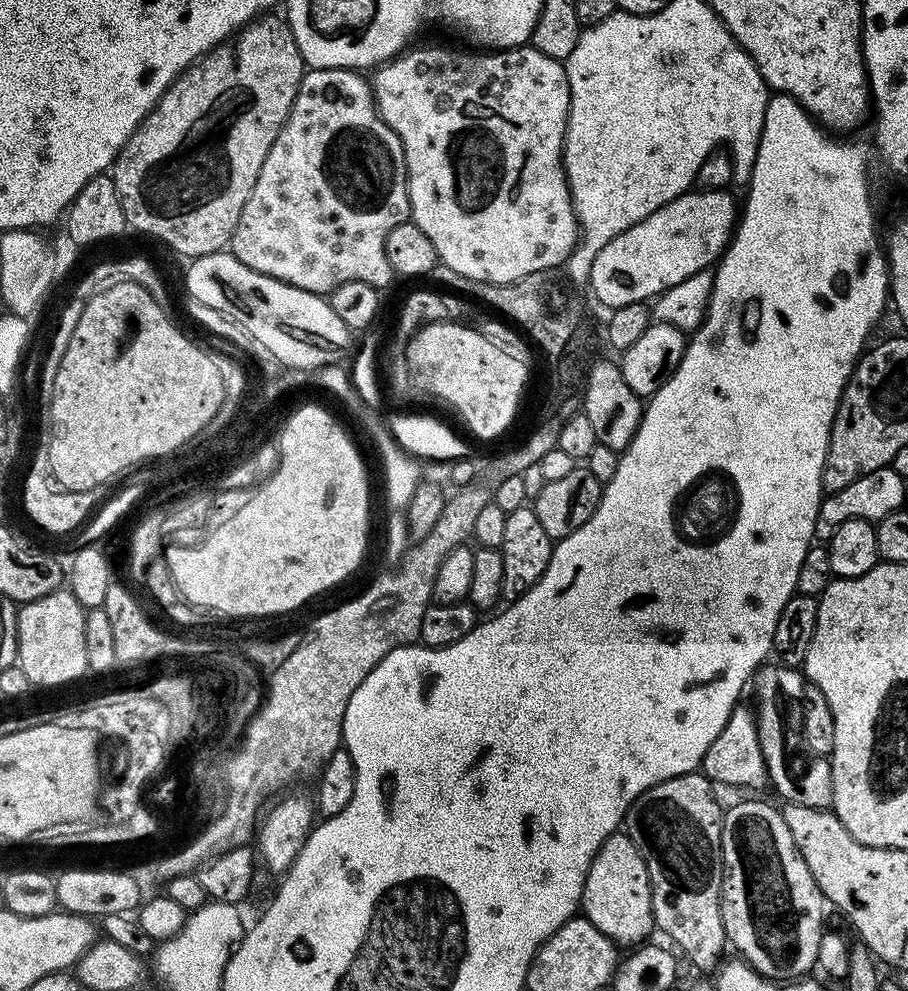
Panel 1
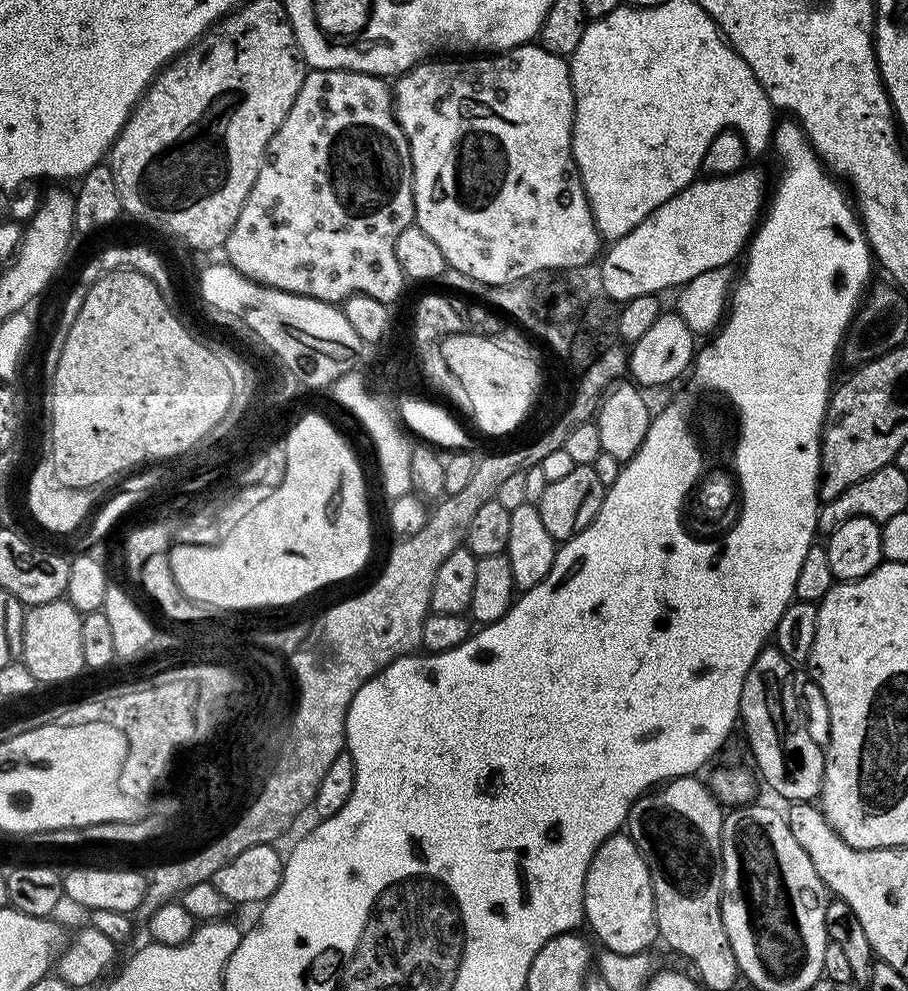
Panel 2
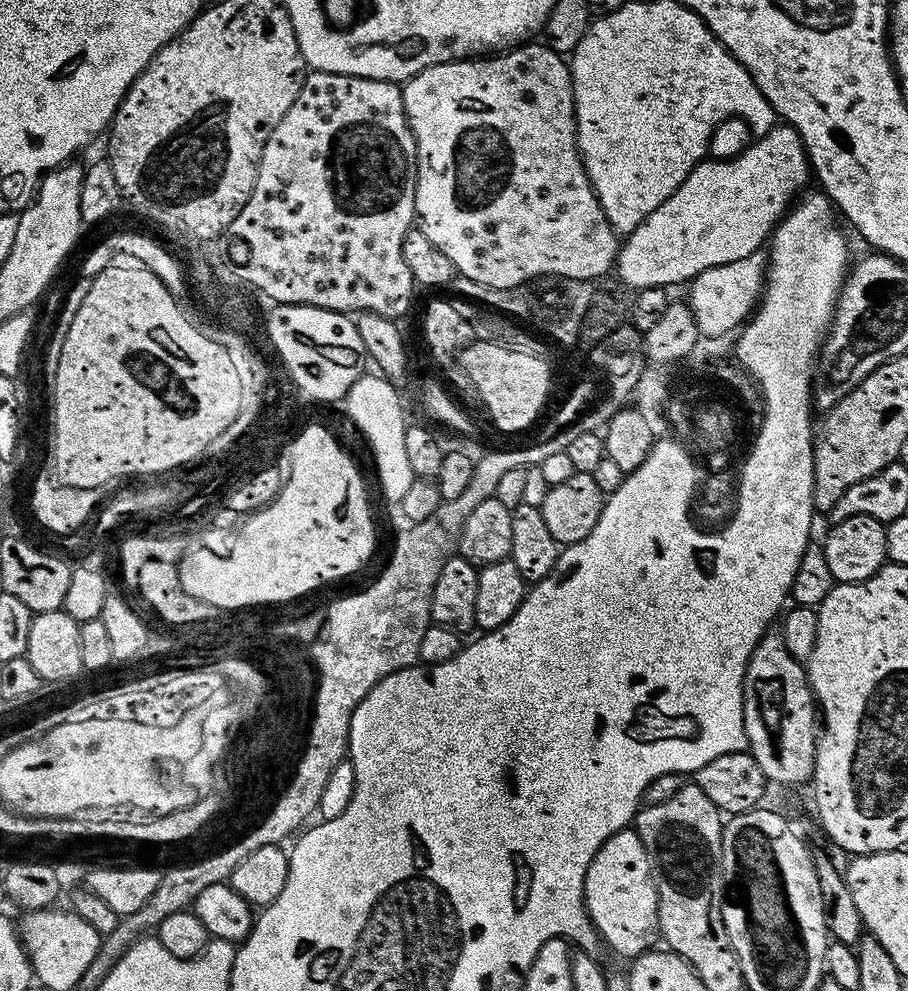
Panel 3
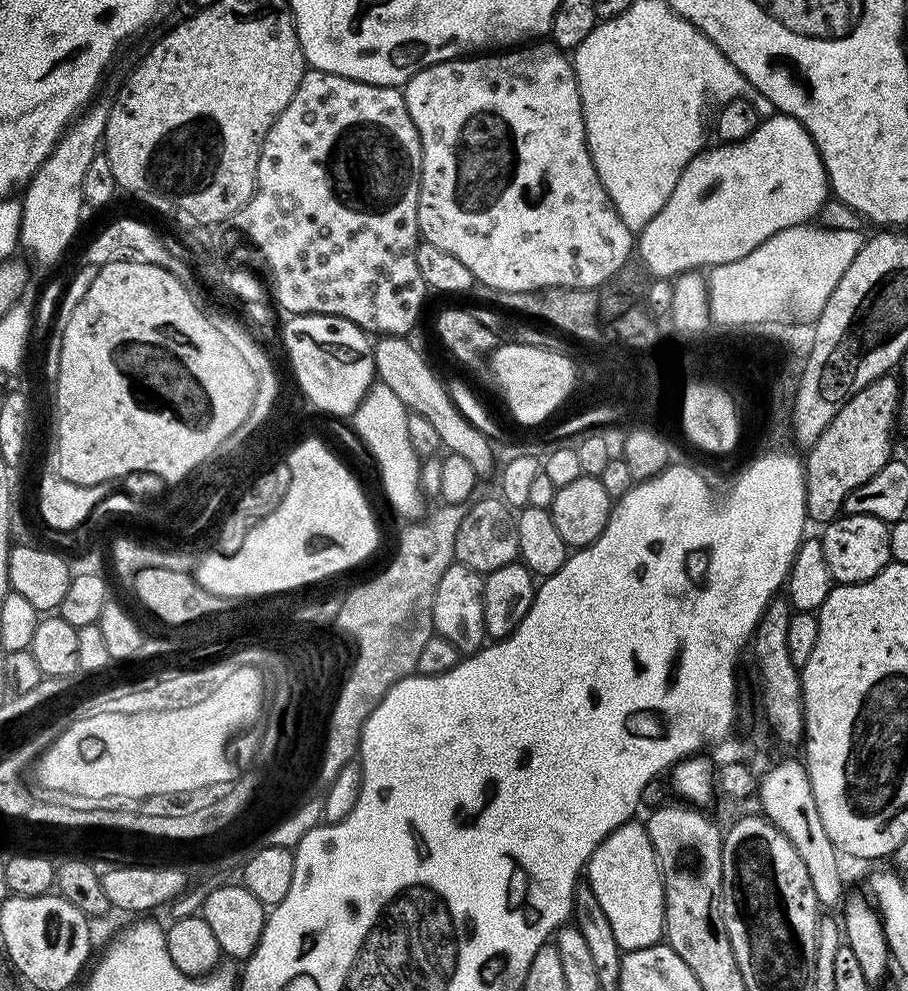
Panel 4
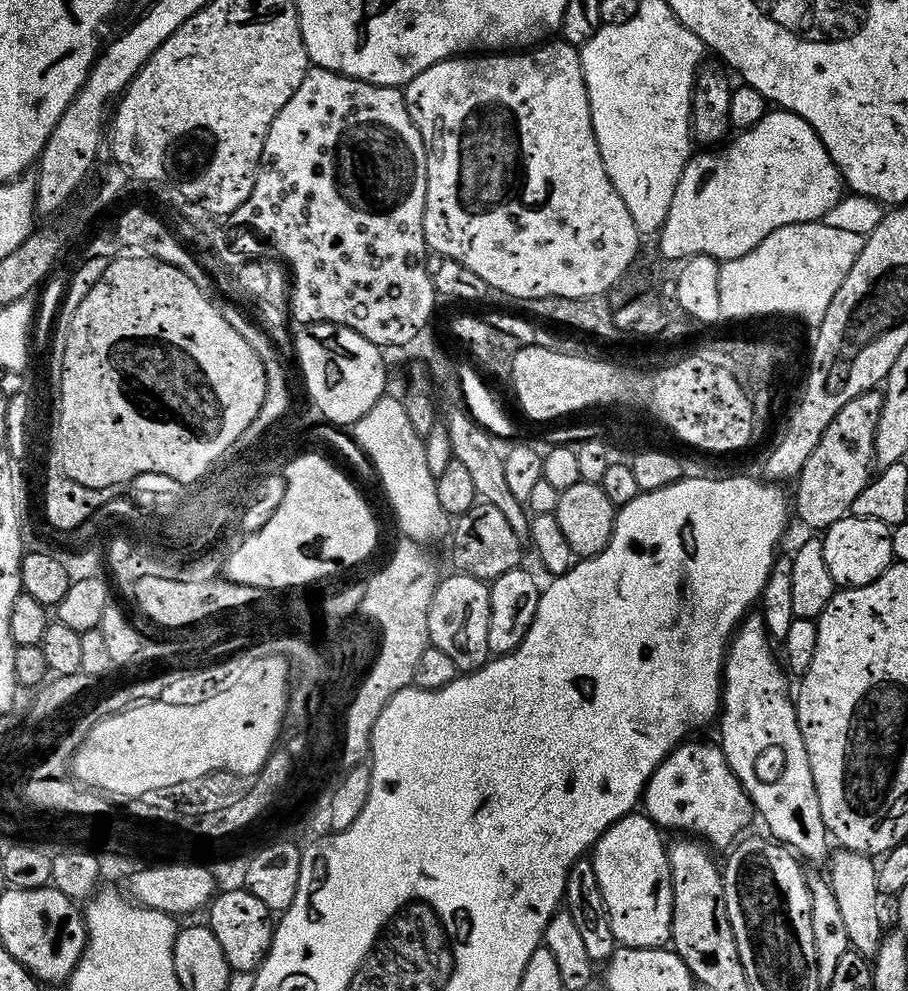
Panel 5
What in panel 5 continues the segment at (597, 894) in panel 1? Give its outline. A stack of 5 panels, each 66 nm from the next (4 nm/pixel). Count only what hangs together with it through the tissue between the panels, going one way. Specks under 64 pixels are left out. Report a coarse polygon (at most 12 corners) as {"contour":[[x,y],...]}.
{"contour":[[643,811],[590,852],[616,944],[672,935],[666,840]]}

